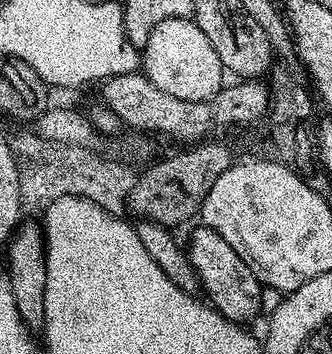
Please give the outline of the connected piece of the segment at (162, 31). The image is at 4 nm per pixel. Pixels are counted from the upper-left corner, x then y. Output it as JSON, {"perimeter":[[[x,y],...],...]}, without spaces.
{"perimeter":[[[170,18],[154,26],[142,49],[142,72],[158,86],[158,90],[166,90],[166,94],[174,94],[174,98],[183,100],[209,100],[220,91],[220,79],[226,76],[214,46],[210,46],[206,34],[202,34],[192,18]]]}

